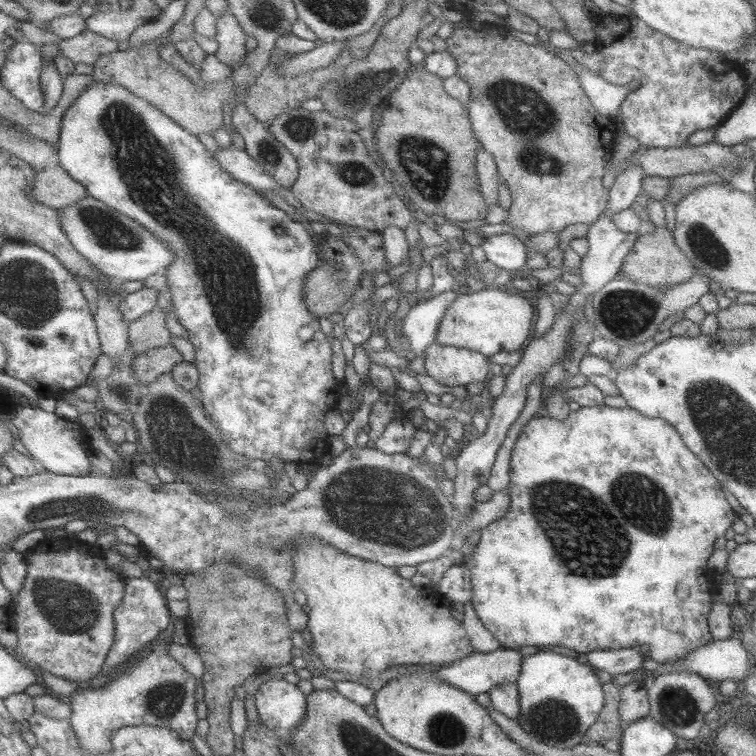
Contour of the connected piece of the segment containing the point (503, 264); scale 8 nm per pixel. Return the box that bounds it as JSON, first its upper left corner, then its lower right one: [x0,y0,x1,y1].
[478,234,525,276]

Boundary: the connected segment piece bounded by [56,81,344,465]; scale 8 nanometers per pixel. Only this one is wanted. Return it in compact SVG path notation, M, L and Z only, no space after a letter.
M98 81L98 83L82 92L67 111L56 162L65 168L74 180L86 187L90 196L109 204L121 214L141 223L153 234L165 238L165 242L169 242L175 258L164 275L168 282L171 310L176 313L180 324L189 332L188 340L194 345L196 352L194 363L200 372L198 388L202 392L201 401L206 408L206 413L215 422L215 427L221 431L225 444L228 444L231 450L244 454L249 460L269 462L273 458L279 458L283 462L294 462L298 465L316 463L322 454L328 453L329 441L332 439L325 426L325 416L329 410L337 408L344 388L342 382L335 376L334 350L331 341L321 330L319 316L313 314L305 304L305 281L309 273L312 273L323 262L320 248L315 244L309 230L297 218L293 218L291 214L287 214L285 210L277 206L272 206L267 198L263 198L250 185L236 180L231 173L221 167L221 163L217 161L214 153L205 147L200 137L175 122L160 107L145 98L139 98L124 86L111 82Z

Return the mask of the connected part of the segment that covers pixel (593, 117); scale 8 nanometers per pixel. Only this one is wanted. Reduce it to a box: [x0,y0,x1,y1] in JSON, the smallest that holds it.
[445,27,617,235]

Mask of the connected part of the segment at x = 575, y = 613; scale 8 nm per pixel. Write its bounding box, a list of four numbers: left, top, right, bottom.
[463,404,736,664]

